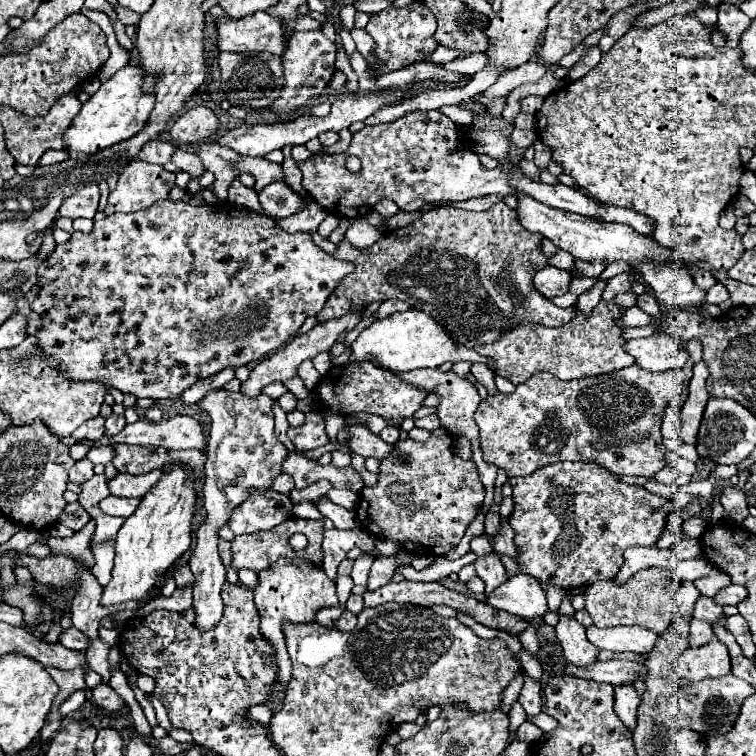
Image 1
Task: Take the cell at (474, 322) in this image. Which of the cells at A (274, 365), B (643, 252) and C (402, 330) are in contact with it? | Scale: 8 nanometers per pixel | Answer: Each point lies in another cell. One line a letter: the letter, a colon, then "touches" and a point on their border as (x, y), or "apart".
A: touches (342, 315)
B: touches (524, 227)
C: touches (443, 326)

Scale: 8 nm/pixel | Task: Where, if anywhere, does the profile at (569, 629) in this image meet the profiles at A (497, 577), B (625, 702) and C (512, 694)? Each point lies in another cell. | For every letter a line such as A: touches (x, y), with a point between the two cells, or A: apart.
A: apart
B: apart
C: apart

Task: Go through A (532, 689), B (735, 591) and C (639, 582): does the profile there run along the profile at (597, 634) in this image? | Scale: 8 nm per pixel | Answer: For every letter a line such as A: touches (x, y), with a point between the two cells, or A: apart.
A: apart
B: apart
C: touches (625, 625)

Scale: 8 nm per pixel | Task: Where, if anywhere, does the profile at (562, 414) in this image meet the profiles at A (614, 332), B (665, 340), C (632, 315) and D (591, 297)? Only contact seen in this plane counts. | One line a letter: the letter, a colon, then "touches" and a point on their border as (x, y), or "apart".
A: touches (574, 379)
B: touches (656, 371)
C: apart
D: apart

